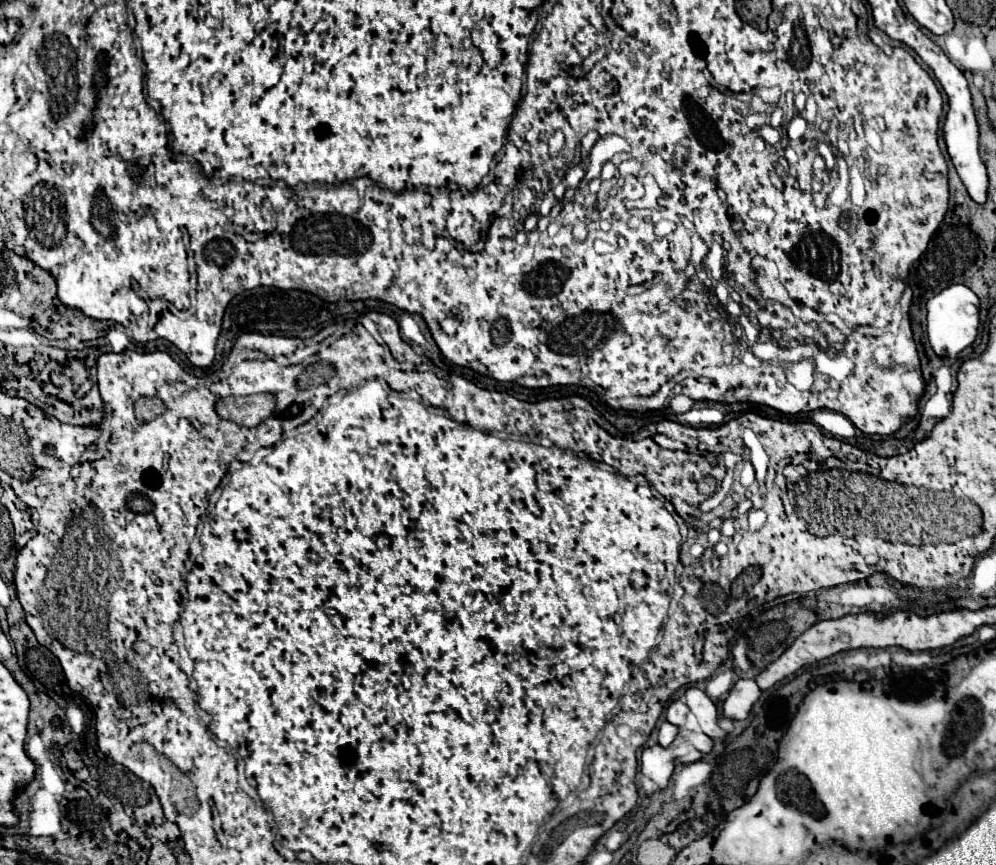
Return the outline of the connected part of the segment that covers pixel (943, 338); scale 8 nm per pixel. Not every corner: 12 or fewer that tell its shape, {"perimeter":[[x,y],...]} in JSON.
{"perimeter":[[952,285],[928,301],[928,339],[954,357],[978,333],[978,297]]}

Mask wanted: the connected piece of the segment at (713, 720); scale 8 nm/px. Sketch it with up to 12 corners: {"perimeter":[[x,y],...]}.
{"perimeter":[[698,689],[686,691],[686,705],[698,717],[702,731],[726,737],[718,725],[718,711]]}

